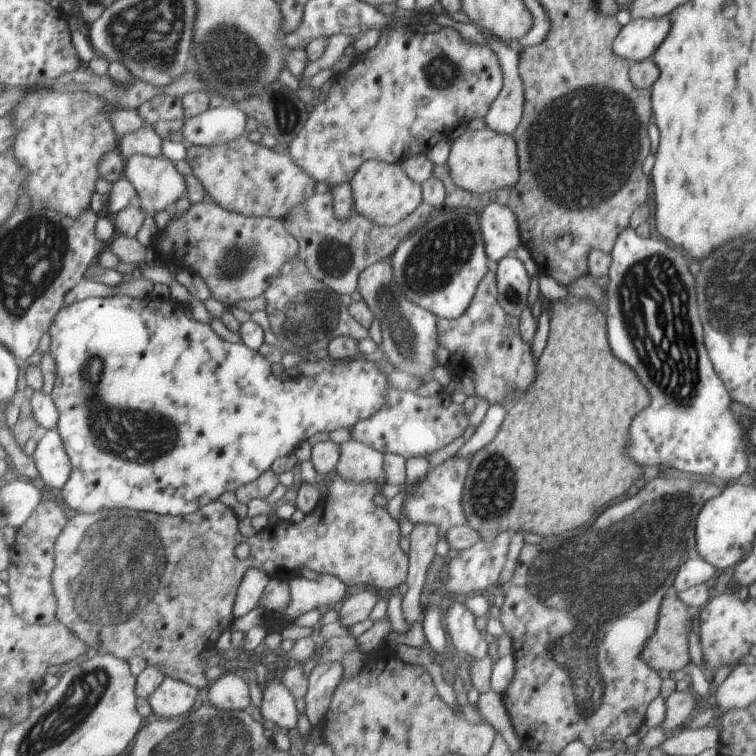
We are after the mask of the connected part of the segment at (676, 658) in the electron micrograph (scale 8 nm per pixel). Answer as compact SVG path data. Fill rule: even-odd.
M666 594L661 601L658 614L658 623L654 636L646 642L641 660L653 670L666 670L671 673L674 670L680 670L688 667L689 647L688 647L688 626L690 624L690 614L688 607L680 600L677 594Z

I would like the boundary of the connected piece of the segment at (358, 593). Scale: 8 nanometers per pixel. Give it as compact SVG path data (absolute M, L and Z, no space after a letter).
M373 589L352 590L337 607L340 614L340 622L342 622L344 628L350 628L351 623L368 619L377 603L377 594Z

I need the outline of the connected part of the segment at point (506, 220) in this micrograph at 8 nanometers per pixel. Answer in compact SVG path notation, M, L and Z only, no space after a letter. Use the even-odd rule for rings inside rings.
M487 205L480 212L479 220L485 252L492 262L500 262L522 244L517 217L505 205Z

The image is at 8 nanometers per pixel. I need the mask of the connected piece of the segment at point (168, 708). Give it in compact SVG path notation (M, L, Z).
M166 677L160 687L147 699L152 714L158 718L180 718L190 712L199 690L186 682Z

